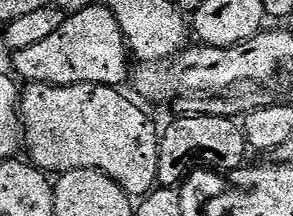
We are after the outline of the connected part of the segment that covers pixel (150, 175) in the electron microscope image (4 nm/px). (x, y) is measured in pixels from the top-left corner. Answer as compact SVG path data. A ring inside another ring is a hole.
M29 83L22 91L22 143L28 147L27 158L33 167L40 168L45 173L63 173L73 171L74 169L94 169L106 173L112 178L129 197L143 197L157 186L158 179L158 155L161 136L158 134L158 127L152 124L152 119L139 107L139 102L131 103L121 92L114 87L103 87L97 83L75 83L74 85L66 85L65 87L51 87L48 83Z

